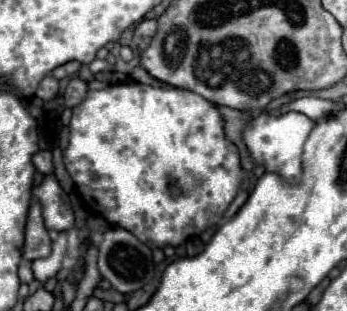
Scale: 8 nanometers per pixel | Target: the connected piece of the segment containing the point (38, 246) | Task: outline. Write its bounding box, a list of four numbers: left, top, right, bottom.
[24,201,50,261]

